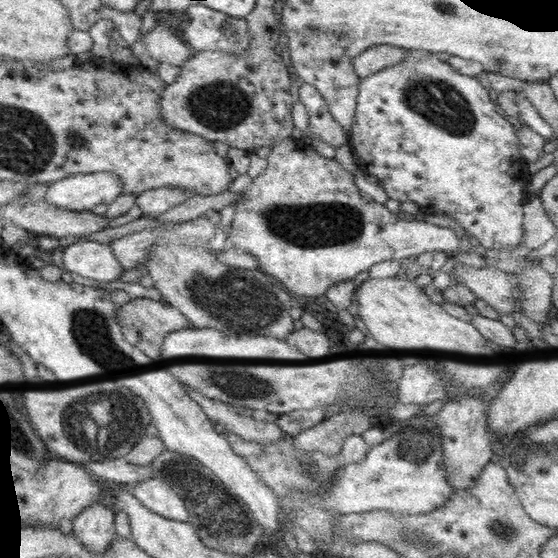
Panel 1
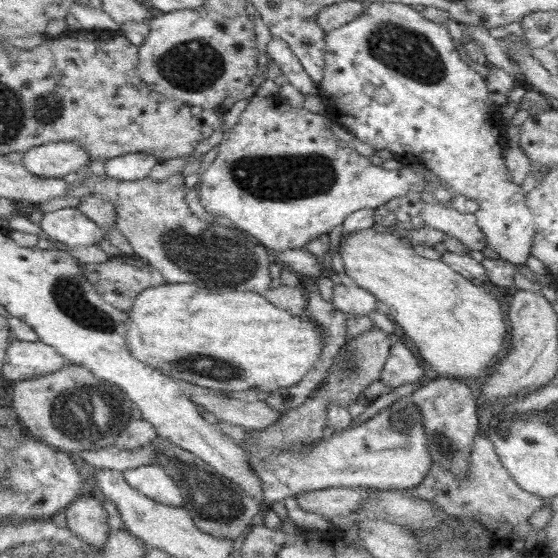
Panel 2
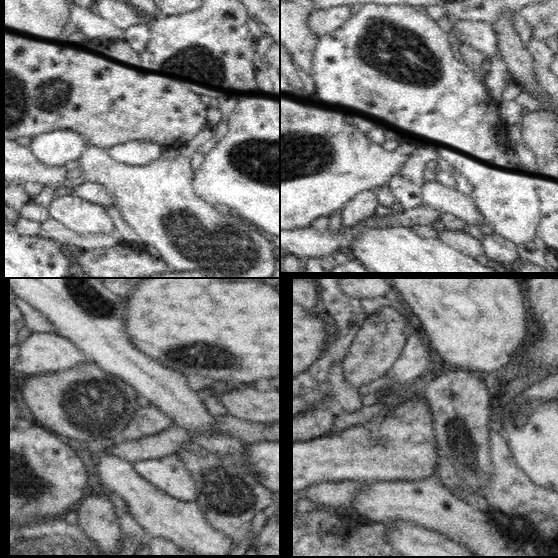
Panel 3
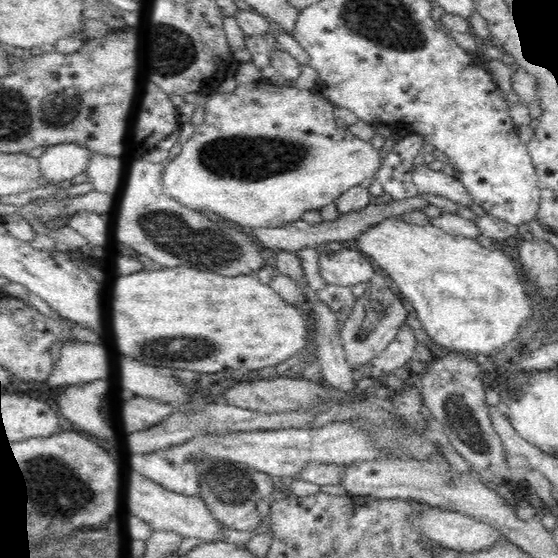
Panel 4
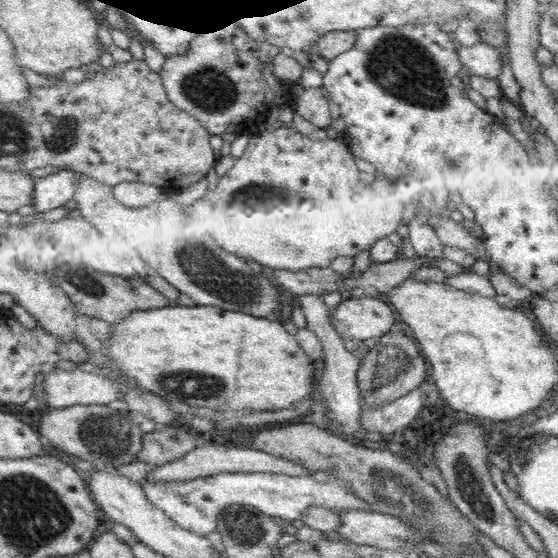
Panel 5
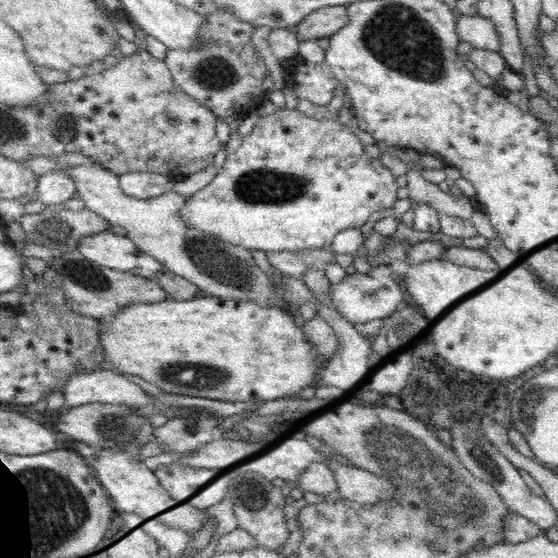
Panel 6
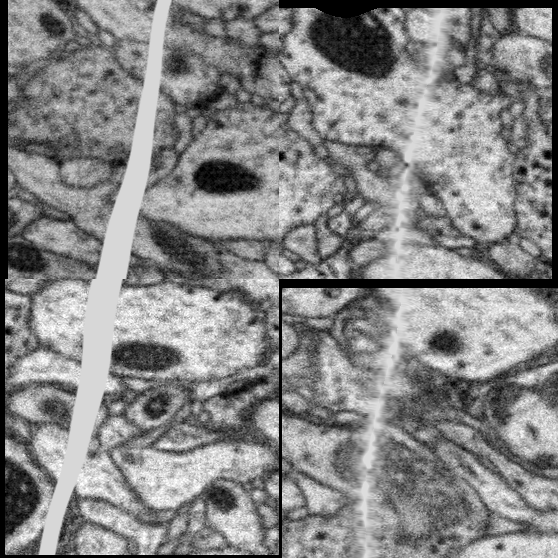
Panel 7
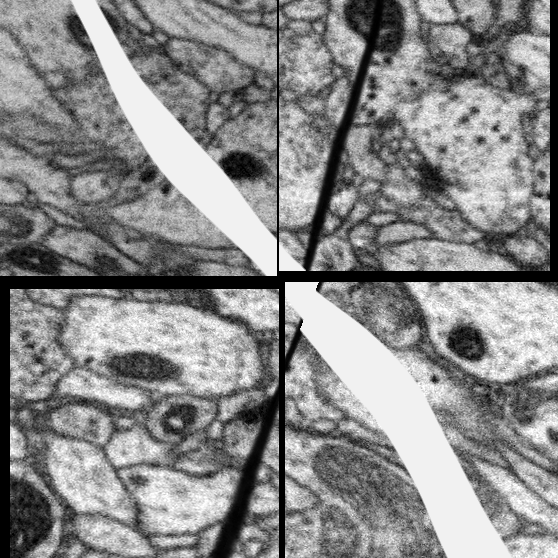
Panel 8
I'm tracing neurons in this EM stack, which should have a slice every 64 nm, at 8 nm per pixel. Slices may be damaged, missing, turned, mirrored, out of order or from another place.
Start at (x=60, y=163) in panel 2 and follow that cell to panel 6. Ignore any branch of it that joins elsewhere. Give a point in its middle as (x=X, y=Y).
(x=53, y=189)

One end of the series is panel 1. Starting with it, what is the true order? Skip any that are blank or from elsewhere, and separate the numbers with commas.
1, 2, 3, 4, 5, 6, 7, 8

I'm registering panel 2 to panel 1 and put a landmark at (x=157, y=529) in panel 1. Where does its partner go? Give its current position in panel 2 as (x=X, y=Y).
(x=149, y=514)

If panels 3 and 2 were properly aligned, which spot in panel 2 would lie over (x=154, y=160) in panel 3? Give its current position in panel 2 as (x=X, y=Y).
(x=146, y=175)

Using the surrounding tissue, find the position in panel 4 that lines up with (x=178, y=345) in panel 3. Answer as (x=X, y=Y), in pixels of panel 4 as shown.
(x=167, y=341)

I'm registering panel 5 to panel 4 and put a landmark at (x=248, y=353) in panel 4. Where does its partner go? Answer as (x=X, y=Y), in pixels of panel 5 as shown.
(x=265, y=396)

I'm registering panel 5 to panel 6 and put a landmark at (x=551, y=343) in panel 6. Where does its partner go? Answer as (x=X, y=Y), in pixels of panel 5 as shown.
(x=552, y=390)

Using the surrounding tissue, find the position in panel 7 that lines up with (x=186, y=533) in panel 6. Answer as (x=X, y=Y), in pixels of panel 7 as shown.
(x=154, y=533)

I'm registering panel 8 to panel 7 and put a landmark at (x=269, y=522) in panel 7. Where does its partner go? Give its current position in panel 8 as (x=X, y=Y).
(x=246, y=535)

